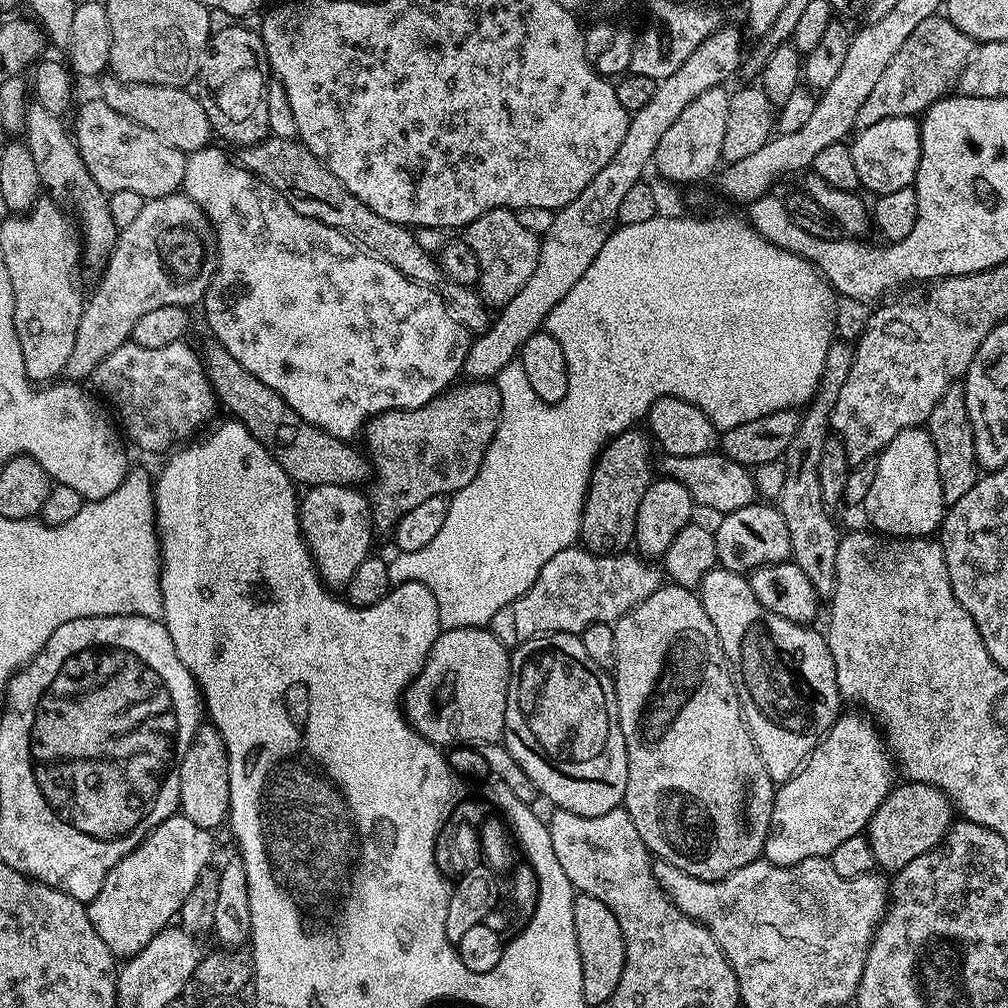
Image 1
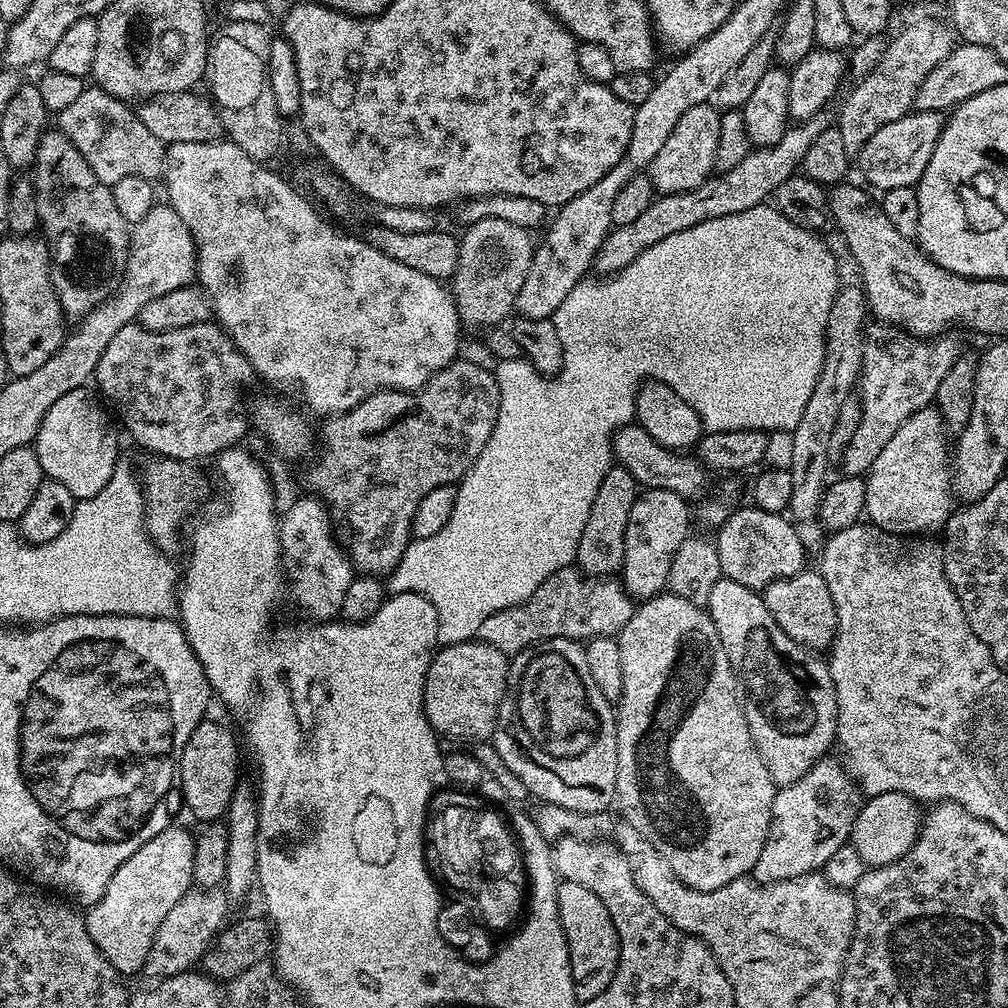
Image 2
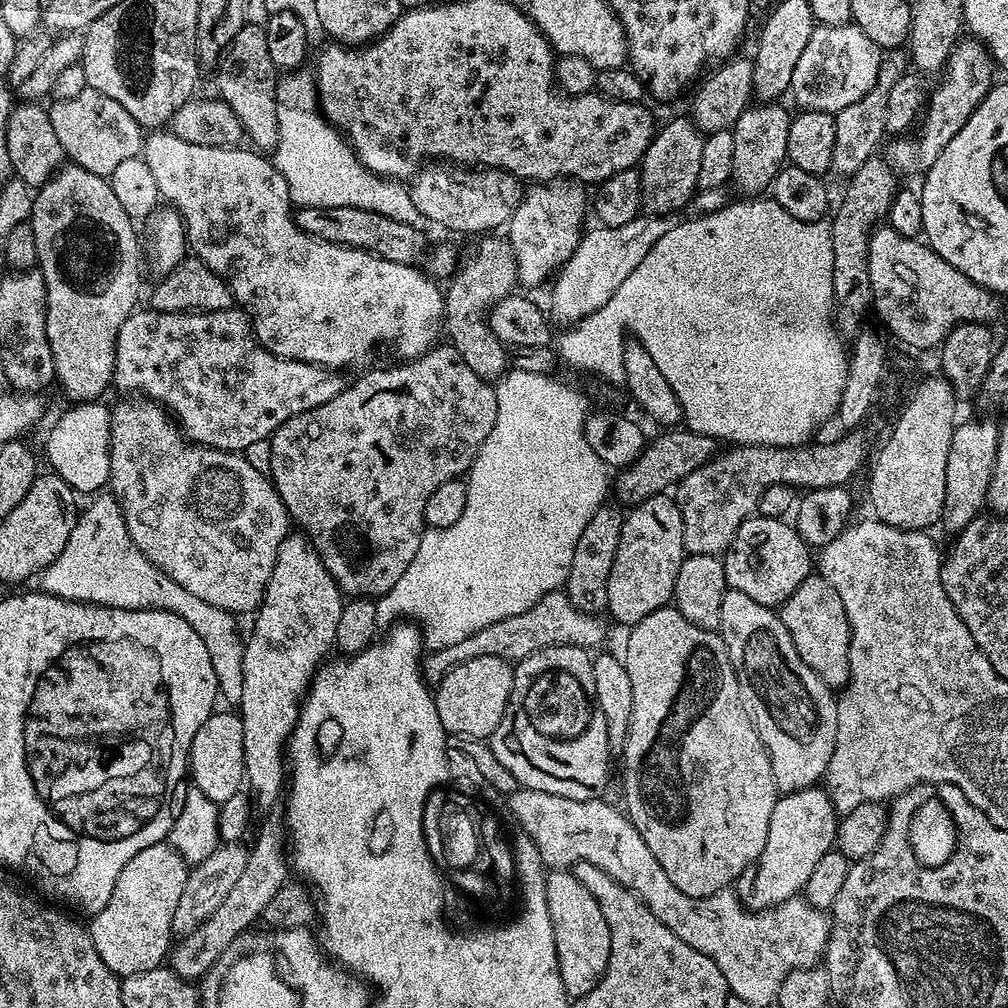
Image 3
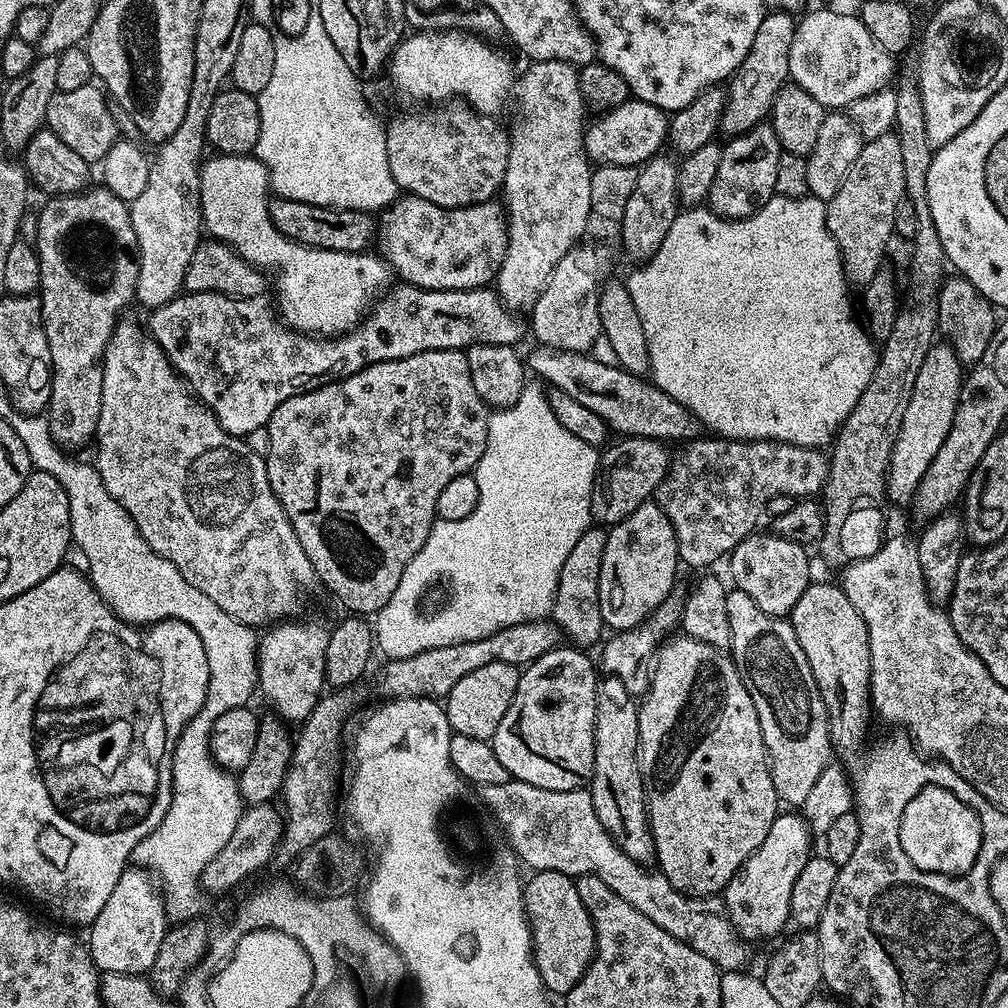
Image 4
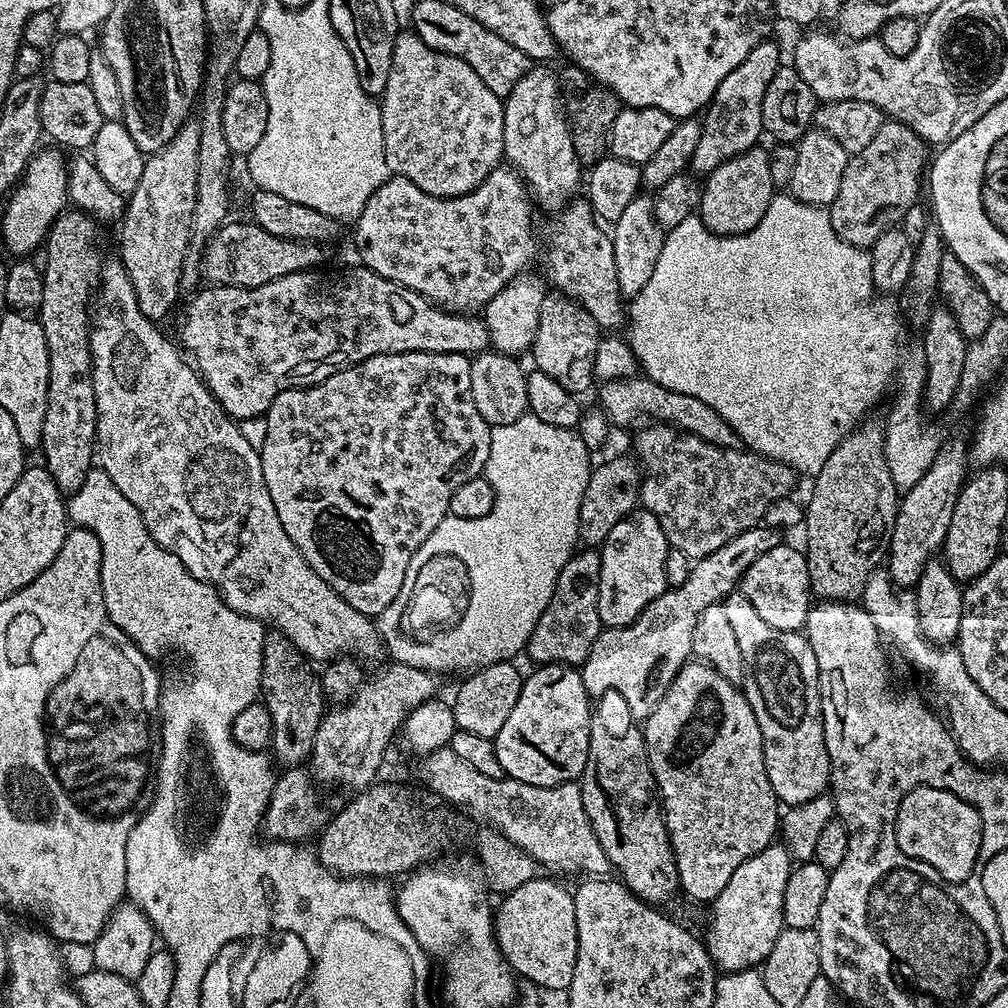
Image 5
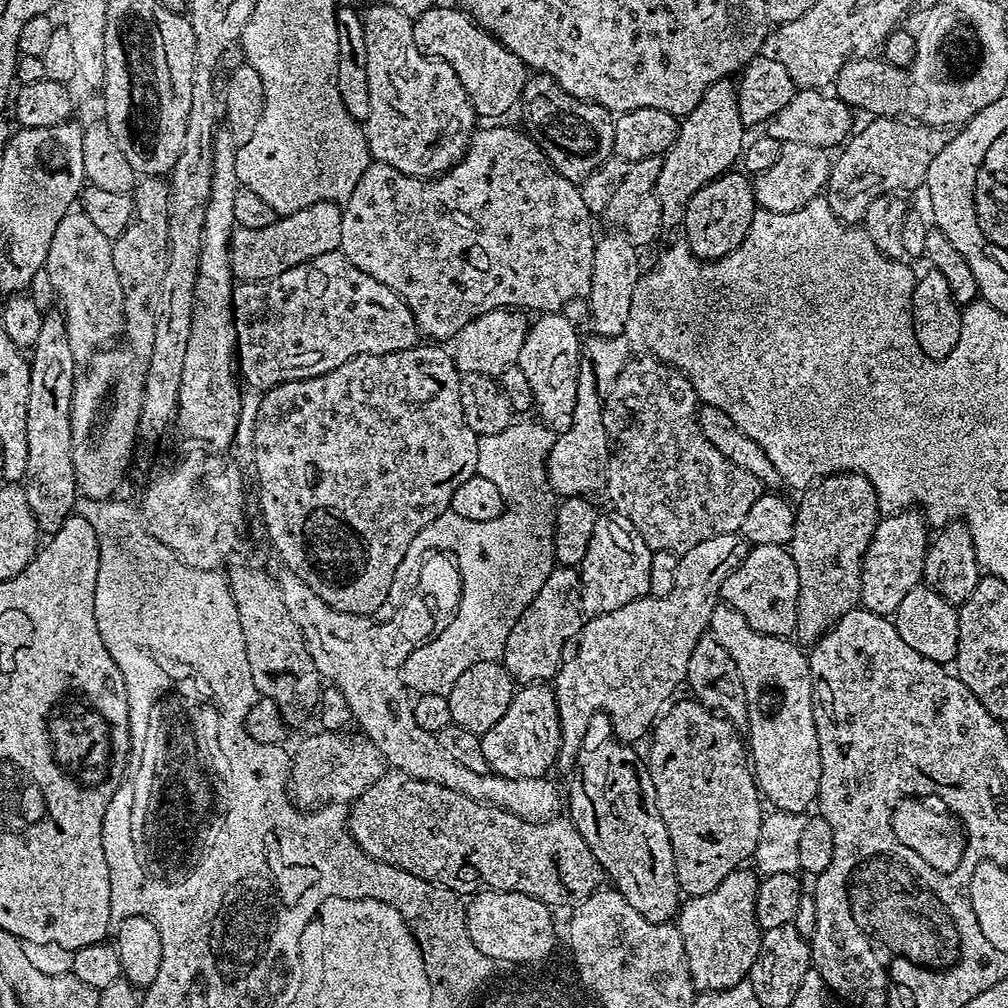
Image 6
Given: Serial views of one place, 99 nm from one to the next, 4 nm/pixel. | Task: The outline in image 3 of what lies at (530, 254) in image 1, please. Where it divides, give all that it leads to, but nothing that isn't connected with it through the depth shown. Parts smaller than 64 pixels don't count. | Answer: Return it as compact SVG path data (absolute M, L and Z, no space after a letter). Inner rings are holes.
M484 234L472 248L468 257L463 257L454 275L447 281L444 292L443 331L449 336L451 347L462 354L462 362L478 374L478 378L489 382L499 381L510 368L510 352L505 341L494 334L488 325L488 313L498 300L505 300L513 295L517 287L516 259L514 250L507 239L500 234ZM505 348L505 349L504 349Z

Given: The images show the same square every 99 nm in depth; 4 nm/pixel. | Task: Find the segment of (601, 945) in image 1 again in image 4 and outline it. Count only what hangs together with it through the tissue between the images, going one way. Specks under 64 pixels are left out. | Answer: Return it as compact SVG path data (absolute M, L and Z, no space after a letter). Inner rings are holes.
M536 872L533 875L533 880L530 879L525 883L524 886L524 906L528 910L528 925L532 931L532 957L534 962L538 966L538 972L544 982L545 988L548 989L549 993L556 994L567 994L570 990L574 990L574 986L580 984L580 980L586 974L586 970L592 965L592 958L596 954L596 935L594 934L594 922L590 918L590 914L586 910L586 906L582 906L582 898L578 898L578 890L576 889L576 881L571 876L562 874L561 872Z

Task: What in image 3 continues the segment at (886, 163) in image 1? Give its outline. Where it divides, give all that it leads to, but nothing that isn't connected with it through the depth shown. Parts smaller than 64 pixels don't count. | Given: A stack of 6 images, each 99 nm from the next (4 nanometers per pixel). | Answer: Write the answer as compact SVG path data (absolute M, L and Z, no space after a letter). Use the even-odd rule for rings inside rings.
M967 38L968 40L961 39L959 43L955 45L951 50L946 63L946 71L943 73L944 81L937 86L936 89L931 89L930 99L926 104L926 115L923 117L924 129L920 132L920 137L912 136L913 134L904 134L899 138L892 138L887 141L886 147L883 149L883 159L888 161L888 165L892 167L892 171L899 174L901 177L912 175L919 177L922 172L922 168L918 165L903 164L900 161L900 156L921 156L924 161L922 162L925 169L930 166L934 166L934 162L938 162L938 154L942 154L942 150L950 142L950 138L954 138L954 134L958 134L958 130L962 130L962 126L966 126L966 122L970 118L970 114L977 106L986 98L988 91L994 87L994 79L992 80L992 72L994 73L994 61L988 49L975 38Z

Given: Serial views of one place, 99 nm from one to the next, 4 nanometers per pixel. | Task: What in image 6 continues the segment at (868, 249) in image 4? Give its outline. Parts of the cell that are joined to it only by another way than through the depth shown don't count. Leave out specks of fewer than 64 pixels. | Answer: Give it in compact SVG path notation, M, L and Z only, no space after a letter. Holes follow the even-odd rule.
M891 116L869 121L843 145L841 156L837 155L832 165L830 188L836 191L839 215L848 222L855 221L855 216L862 215L875 200L883 201L889 194L899 193L899 188L916 188L919 184L921 187L946 143L945 129L940 126Z

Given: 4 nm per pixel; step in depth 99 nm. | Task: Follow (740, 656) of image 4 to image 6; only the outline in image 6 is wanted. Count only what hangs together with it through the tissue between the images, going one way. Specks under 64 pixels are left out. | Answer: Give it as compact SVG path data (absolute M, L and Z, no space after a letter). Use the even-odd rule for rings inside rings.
M721 606L716 609L710 628L720 643L730 650L732 657L739 662L741 668L745 670L753 668L760 675L760 684L764 687L764 701L760 704L760 712L764 717L760 720L760 733L756 736L756 748L754 744L750 752L763 795L767 799L769 796L776 803L775 807L779 811L807 813L807 808L819 796L821 799L824 783L825 749L820 748L820 728L816 725L817 685L814 683L813 661L810 656L810 661L808 661L807 654L795 644L795 639L759 632L738 610L730 606Z

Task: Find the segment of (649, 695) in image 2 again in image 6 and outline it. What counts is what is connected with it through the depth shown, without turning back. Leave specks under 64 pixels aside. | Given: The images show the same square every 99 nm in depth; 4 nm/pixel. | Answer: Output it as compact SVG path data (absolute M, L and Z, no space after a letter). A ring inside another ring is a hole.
M695 698L682 700L669 708L668 713L660 719L654 729L654 737L664 751L662 788L666 793L666 816L678 849L680 874L687 895L701 896L717 888L731 872L737 871L743 865L740 864L743 860L751 861L755 857L766 812L760 809L762 789L750 763L749 745L744 745L743 738L736 733L732 725L735 723Z

